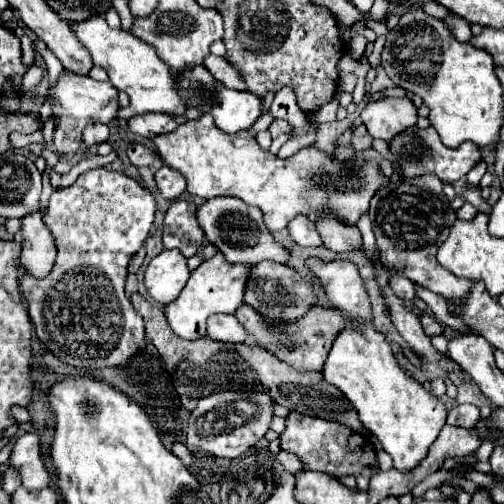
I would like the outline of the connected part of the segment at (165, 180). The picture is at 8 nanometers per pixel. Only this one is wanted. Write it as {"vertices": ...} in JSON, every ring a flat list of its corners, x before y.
{"vertices":[[162,165,156,173,154,173,154,179,156,179,156,185,158,185,158,191,164,199,176,199,180,197,186,189,186,183,182,183,182,175,174,175,174,171,170,171,170,167]]}

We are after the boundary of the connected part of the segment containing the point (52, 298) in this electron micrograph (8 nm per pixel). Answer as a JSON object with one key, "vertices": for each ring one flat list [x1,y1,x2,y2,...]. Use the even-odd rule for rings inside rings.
{"vertices":[[104,167,90,169,82,173,70,187,52,193,42,221,54,237,58,257,52,271,44,279,36,279,24,273,20,279,20,289,28,303,28,315,36,327,38,339,60,361,80,369,118,367,146,345,144,323,124,295,124,279,130,259,138,253,148,237,154,221,154,211,154,195,148,189,144,189,124,173,108,171]]}

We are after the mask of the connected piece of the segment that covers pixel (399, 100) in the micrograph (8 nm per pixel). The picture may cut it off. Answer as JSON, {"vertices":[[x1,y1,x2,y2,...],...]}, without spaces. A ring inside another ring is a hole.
{"vertices":[[382,97,368,103,360,119,372,137,390,141,398,131,416,125,418,113,408,97]]}

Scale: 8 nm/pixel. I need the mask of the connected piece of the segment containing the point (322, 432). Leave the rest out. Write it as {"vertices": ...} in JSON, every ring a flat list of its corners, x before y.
{"vertices":[[296,411,288,413,286,429,280,435,280,449,294,453,306,469,322,471,336,479,352,475,352,477,356,477,358,489,368,491,368,481,374,473,380,471,380,467,378,467,378,459,376,459,376,451,374,451,372,443,368,441,368,449,364,449,364,445,366,445,364,435,350,431,348,427,342,427,340,423,324,421,320,417,308,417,308,415,302,415]]}

